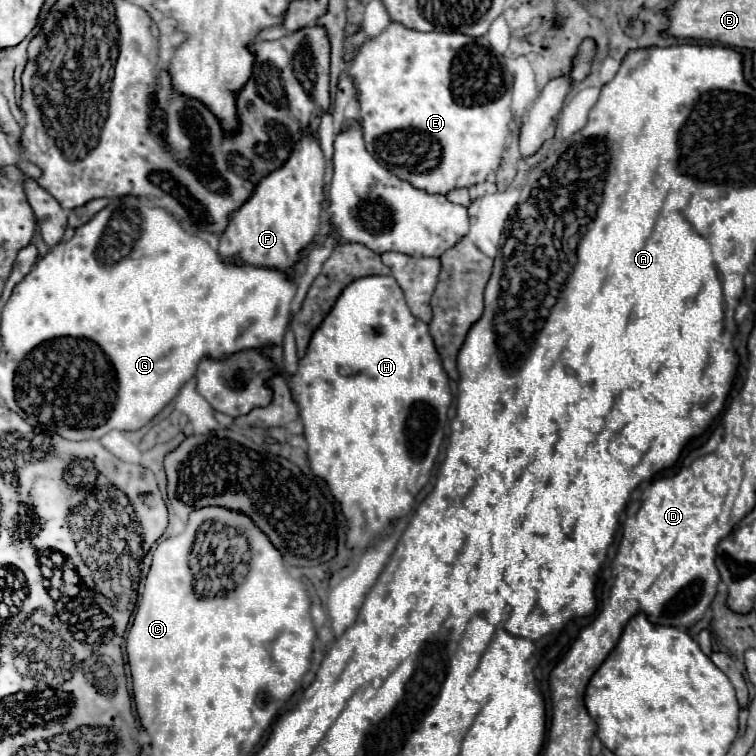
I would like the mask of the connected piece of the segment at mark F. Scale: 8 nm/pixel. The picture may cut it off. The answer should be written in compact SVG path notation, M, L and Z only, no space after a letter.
M313 135L303 137L287 163L269 173L259 183L253 197L231 215L229 227L219 239L221 259L225 263L269 267L289 275L293 265L301 259L301 251L315 241L321 229L321 213L325 203L323 169L325 159L317 139Z

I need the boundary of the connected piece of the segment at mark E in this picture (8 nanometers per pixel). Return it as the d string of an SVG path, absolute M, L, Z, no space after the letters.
M391 23L383 33L379 33L377 37L373 37L373 39L369 39L361 45L361 49L357 51L357 55L351 63L349 77L355 83L355 89L359 91L365 147L375 157L375 161L381 163L381 167L387 167L399 179L409 181L413 187L423 189L427 193L445 195L445 193L449 193L453 189L459 189L459 187L471 187L471 185L483 183L487 179L487 175L493 173L499 167L501 151L505 149L507 135L509 135L509 125L511 125L511 119L513 119L513 115L511 115L513 75L507 71L503 59L493 53L493 49L487 41L485 41L485 49L483 49L483 43L479 39L473 39L473 37L467 37L467 35L461 35L461 33L439 33L439 31L421 33L421 31L407 29L401 23Z

